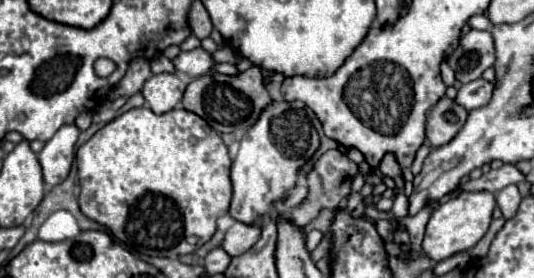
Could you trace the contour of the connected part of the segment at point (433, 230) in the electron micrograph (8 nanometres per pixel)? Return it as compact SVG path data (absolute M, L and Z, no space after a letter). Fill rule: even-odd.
M474 191L474 193L460 193L458 197L442 203L428 221L426 235L422 241L422 251L426 257L434 261L448 259L456 253L472 249L488 231L492 221L492 211L496 207L496 197L490 191Z

